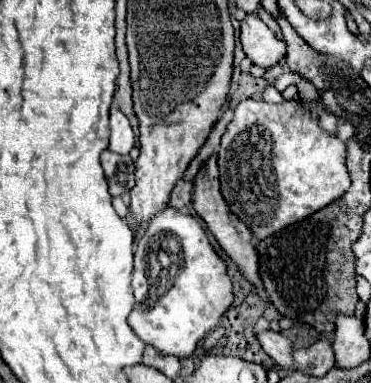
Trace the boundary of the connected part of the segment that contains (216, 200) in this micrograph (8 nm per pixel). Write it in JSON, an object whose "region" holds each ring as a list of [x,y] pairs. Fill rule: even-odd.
{"region":[[[213,153],[199,169],[199,173],[195,175],[193,181],[193,207],[197,211],[197,215],[207,223],[209,231],[215,235],[215,239],[219,241],[219,245],[223,247],[223,251],[239,265],[241,273],[251,281],[251,285],[257,287],[259,293],[263,293],[263,283],[259,279],[259,257],[257,257],[257,249],[255,249],[255,241],[251,231],[247,229],[247,225],[243,225],[227,207],[221,189],[219,189],[219,171],[217,171],[217,155]]]}

